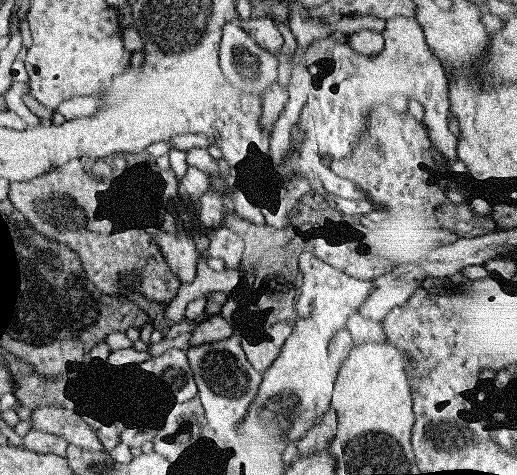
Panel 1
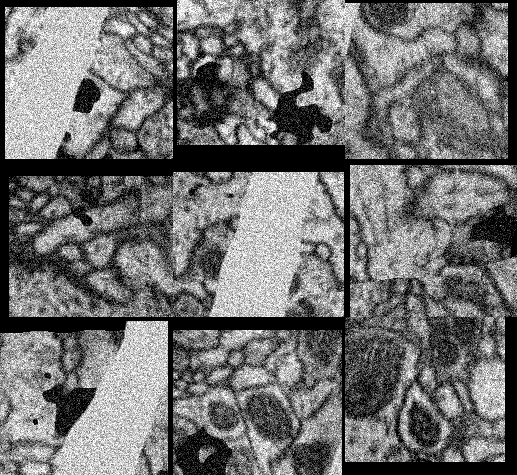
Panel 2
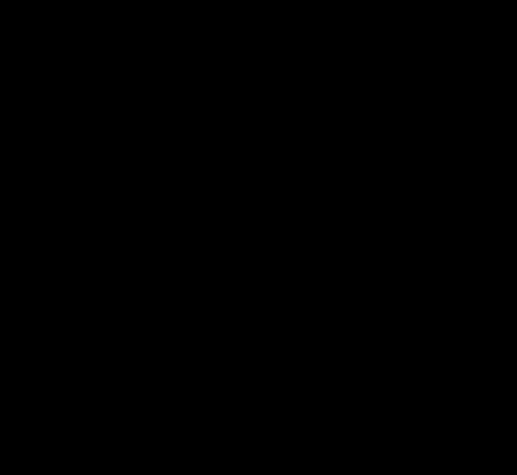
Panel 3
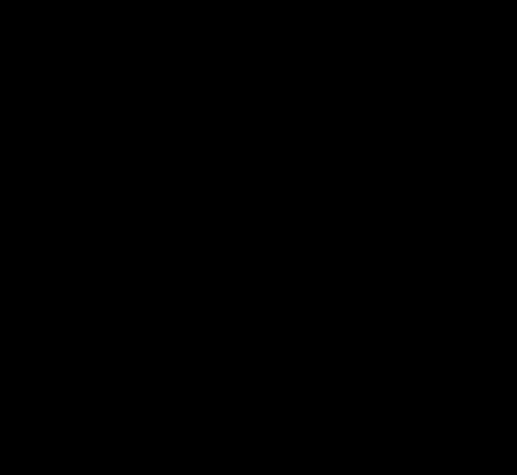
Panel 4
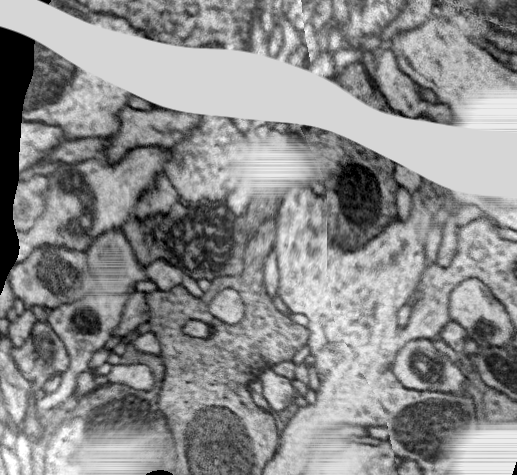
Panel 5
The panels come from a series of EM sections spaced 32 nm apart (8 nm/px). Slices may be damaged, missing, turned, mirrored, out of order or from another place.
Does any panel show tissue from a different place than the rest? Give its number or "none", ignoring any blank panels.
none

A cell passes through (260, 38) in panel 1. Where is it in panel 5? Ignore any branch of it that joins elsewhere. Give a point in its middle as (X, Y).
(452, 334)

